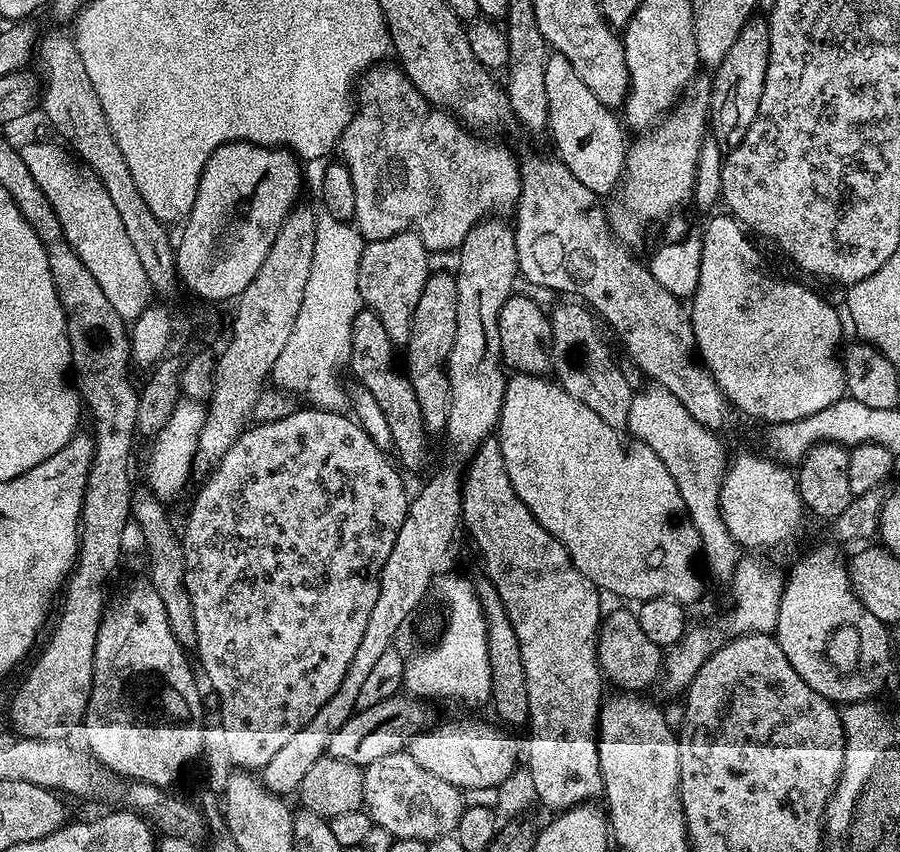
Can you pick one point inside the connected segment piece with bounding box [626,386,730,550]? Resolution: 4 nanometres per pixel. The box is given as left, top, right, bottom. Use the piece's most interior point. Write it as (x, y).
(694, 456)

